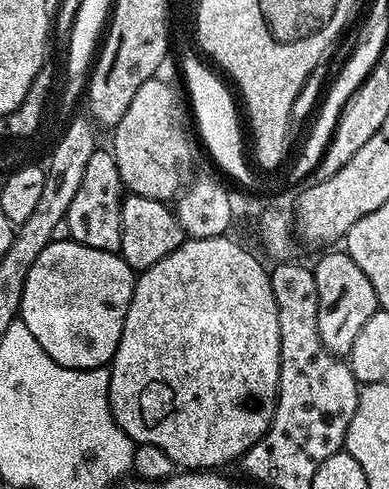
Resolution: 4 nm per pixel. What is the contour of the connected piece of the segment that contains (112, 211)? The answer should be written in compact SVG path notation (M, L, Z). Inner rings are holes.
M95 150L92 158L88 158L80 190L76 190L76 195L72 197L72 206L68 206L65 220L70 231L69 239L96 250L120 253L120 210L123 199L122 179L113 151Z

